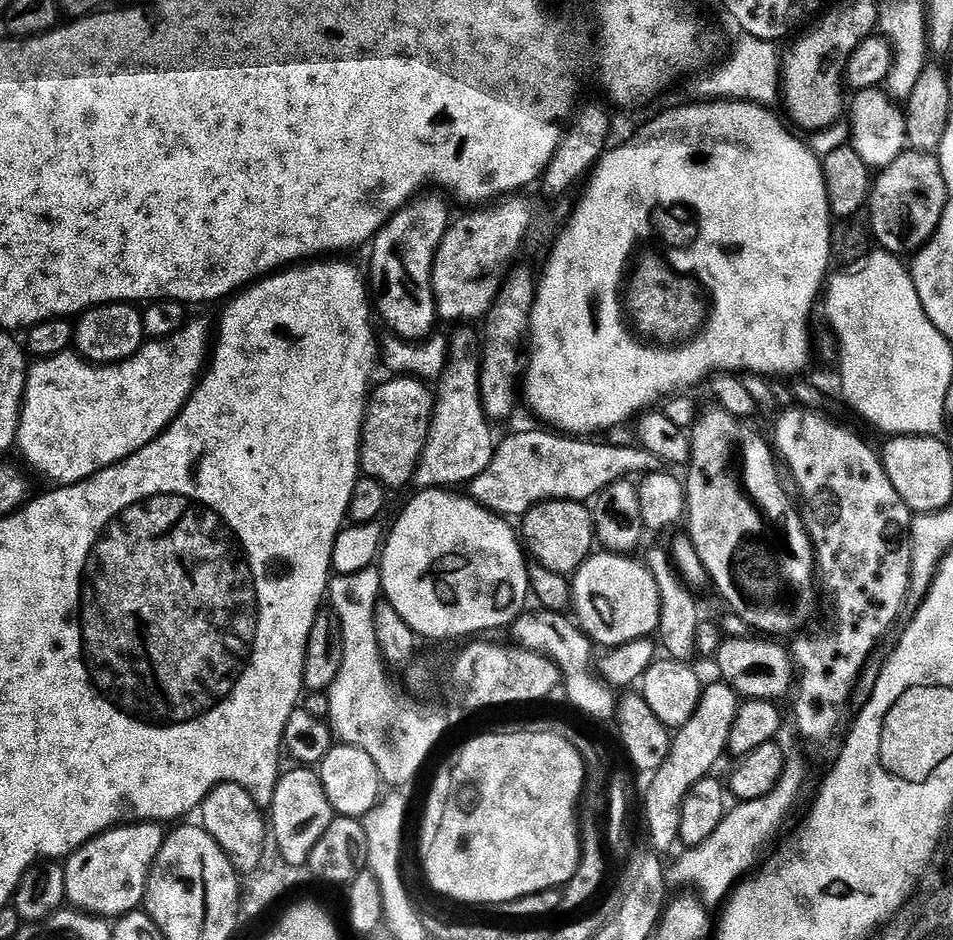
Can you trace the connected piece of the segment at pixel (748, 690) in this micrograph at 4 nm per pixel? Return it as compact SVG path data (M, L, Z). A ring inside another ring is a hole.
M767 639L728 640L721 643L714 664L720 671L719 679L728 684L744 700L770 700L780 702L784 695L794 688L794 663L787 647L783 643L767 644Z

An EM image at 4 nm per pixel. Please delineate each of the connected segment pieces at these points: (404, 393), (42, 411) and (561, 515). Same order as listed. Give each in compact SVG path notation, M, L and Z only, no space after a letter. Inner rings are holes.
M397 375L390 379L394 380L386 381L371 393L368 413L364 416L364 433L360 435L360 466L363 475L382 482L389 490L395 490L412 483L427 444L436 397L433 389L415 376Z
M189 319L178 334L165 340L148 340L128 360L120 364L94 364L75 351L36 358L23 377L24 402L20 409L20 429L15 447L20 456L40 476L56 486L80 484L110 466L122 463L168 429L181 415L184 404L200 382L210 360L210 328L204 320Z
M548 500L534 505L522 517L522 544L527 555L536 559L546 569L564 577L571 577L589 556L593 555L596 539L594 512L587 503L566 500Z

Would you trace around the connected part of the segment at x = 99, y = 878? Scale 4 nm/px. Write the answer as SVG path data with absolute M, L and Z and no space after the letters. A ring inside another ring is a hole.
M122 824L95 836L63 861L66 900L77 912L101 918L119 918L143 905L148 875L164 845L164 824Z

